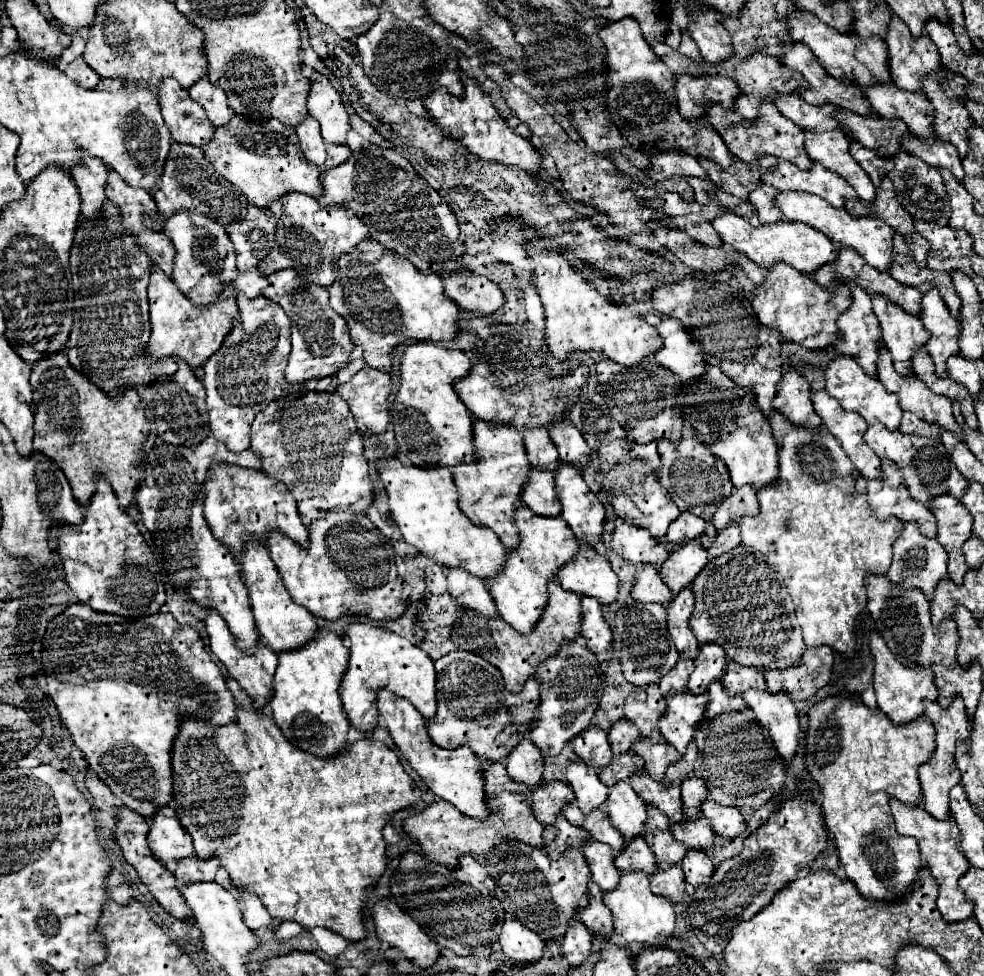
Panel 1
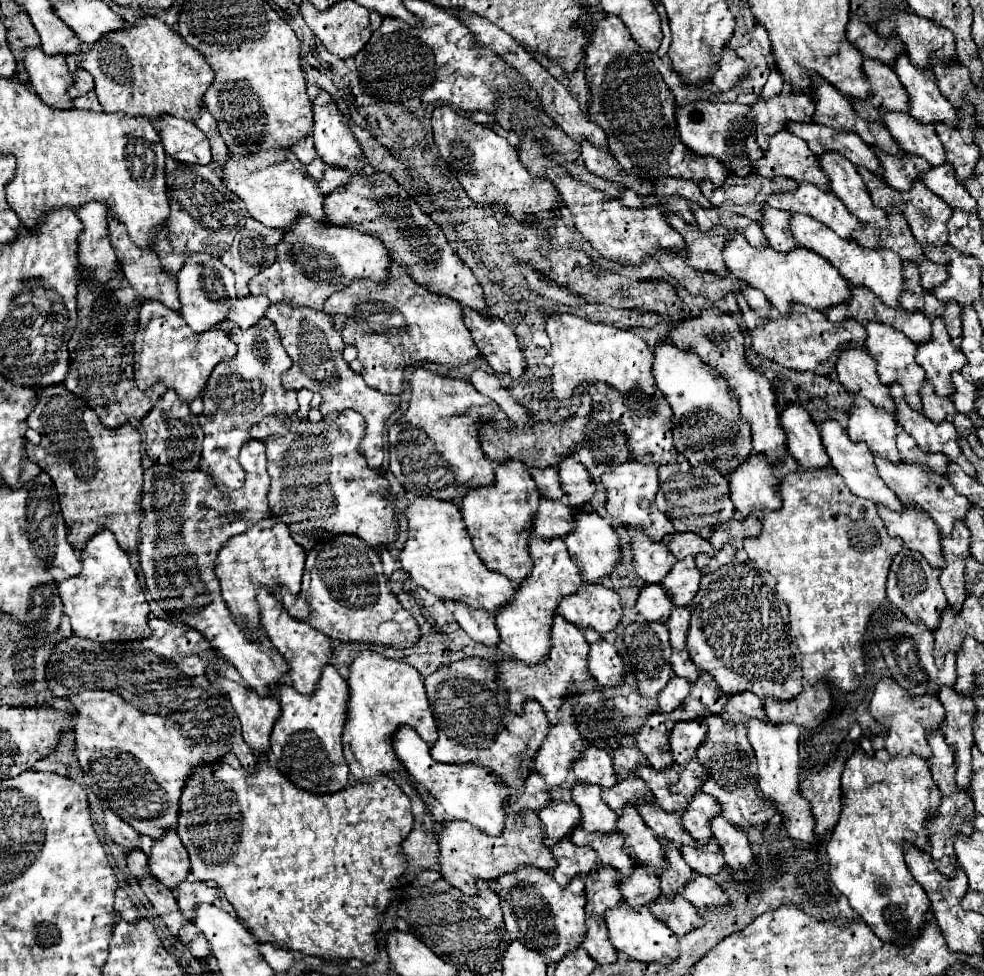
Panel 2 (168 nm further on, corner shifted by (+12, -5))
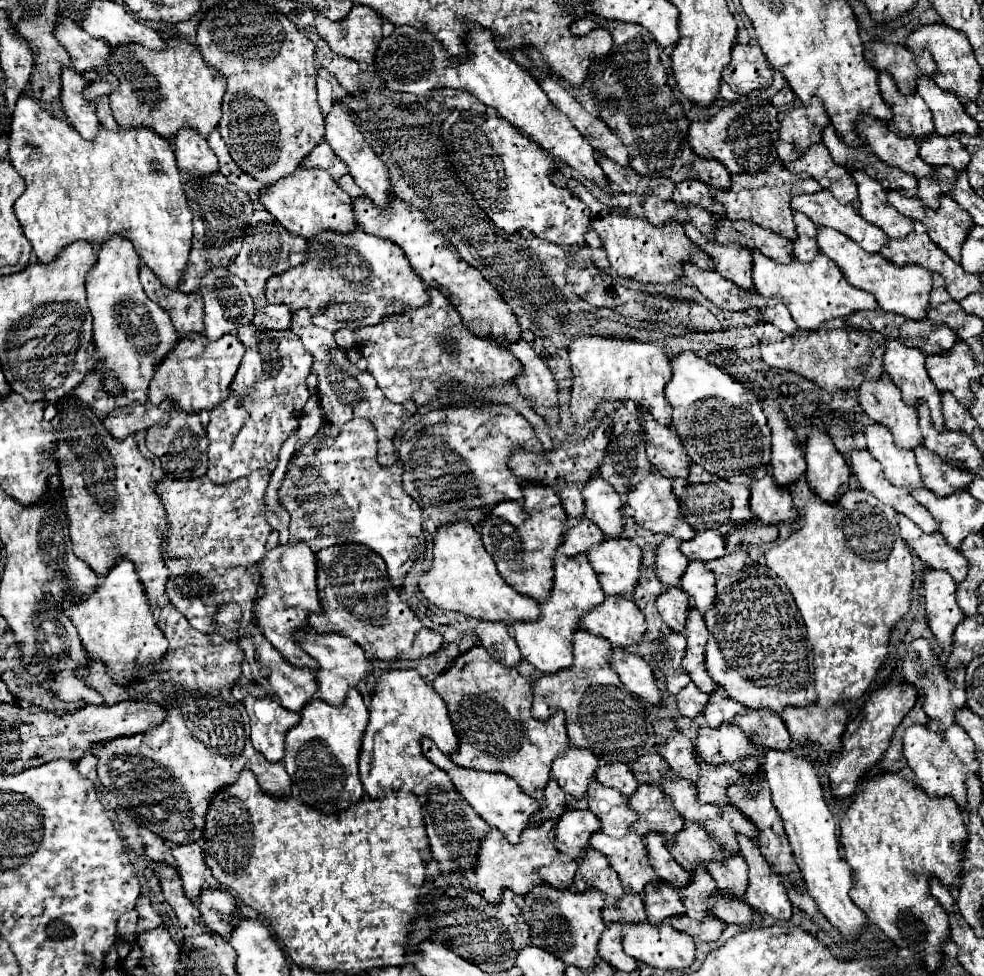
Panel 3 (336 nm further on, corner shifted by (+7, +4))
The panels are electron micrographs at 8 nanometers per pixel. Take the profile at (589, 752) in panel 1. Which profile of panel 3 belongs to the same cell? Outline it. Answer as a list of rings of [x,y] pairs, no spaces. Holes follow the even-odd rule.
[[[609,762],[597,768],[597,780],[605,786],[617,788],[623,796],[631,796],[637,788],[637,780],[627,764],[623,762]]]

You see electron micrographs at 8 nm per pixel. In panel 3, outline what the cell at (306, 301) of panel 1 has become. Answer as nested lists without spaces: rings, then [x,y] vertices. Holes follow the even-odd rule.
[[[301,308],[295,310],[291,314],[291,330],[301,338],[303,346],[307,352],[311,352],[313,356],[313,366],[311,372],[317,374],[319,378],[319,386],[317,386],[317,394],[325,412],[325,420],[337,428],[341,428],[347,420],[351,418],[367,418],[375,424],[377,430],[377,440],[379,440],[379,452],[377,452],[377,462],[381,466],[391,466],[395,462],[395,450],[393,450],[393,436],[395,432],[401,428],[401,424],[405,422],[407,416],[415,414],[417,404],[413,400],[407,400],[405,404],[393,404],[389,402],[383,392],[377,388],[373,376],[369,372],[361,372],[357,370],[357,366],[347,358],[345,348],[339,348],[333,334],[329,330],[317,328],[311,320],[313,316],[309,314],[309,310]]]

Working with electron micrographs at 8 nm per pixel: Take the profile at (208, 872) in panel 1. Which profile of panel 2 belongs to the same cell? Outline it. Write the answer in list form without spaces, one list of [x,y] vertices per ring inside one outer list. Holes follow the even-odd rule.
[[[184,881],[180,885],[180,889],[176,891],[176,895],[178,895],[180,911],[184,913],[184,917],[192,919],[192,911],[196,909],[196,905],[200,905],[200,903],[214,903],[218,899],[218,889],[210,889],[204,883]]]

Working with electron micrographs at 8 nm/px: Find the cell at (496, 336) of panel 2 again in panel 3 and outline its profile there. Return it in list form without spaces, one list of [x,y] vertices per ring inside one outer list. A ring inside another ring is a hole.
[[[519,338],[517,342],[507,344],[507,348],[521,362],[521,374],[517,374],[513,380],[519,386],[519,392],[531,402],[531,408],[539,416],[543,416],[545,420],[549,420],[551,426],[555,426],[559,420],[559,400],[557,384],[551,370],[543,364],[539,354],[527,340]]]

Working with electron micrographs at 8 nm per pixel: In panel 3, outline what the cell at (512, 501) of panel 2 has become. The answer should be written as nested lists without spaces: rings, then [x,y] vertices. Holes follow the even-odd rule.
[[[523,482],[523,502],[501,500],[497,502],[485,520],[481,522],[481,538],[485,550],[495,560],[499,574],[517,592],[535,598],[537,602],[549,596],[549,584],[553,578],[553,556],[557,544],[561,544],[561,528],[565,528],[565,510],[557,492],[545,484]]]

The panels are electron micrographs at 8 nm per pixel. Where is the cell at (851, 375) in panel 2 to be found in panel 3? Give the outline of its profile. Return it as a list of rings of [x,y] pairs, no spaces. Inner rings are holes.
[[[881,374],[881,378],[877,380],[865,380],[861,388],[857,390],[857,400],[869,418],[873,418],[879,424],[885,424],[891,430],[893,438],[897,440],[901,448],[913,450],[917,448],[917,444],[921,444],[921,430],[917,426],[917,410],[901,398],[901,390],[893,384],[893,380],[887,374]]]

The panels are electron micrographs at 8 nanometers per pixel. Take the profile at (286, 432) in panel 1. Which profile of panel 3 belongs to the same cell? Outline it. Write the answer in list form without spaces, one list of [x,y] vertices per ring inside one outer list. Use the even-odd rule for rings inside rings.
[[[367,418],[349,420],[339,436],[335,438],[311,438],[301,450],[293,454],[289,460],[289,470],[279,488],[279,504],[289,512],[291,524],[291,540],[303,540],[311,544],[313,550],[319,550],[321,536],[325,546],[343,544],[343,542],[359,542],[373,548],[387,564],[387,574],[395,582],[395,586],[403,584],[405,574],[419,558],[425,548],[425,536],[421,528],[421,508],[419,504],[403,490],[401,462],[391,468],[383,468],[377,464],[377,432]]]

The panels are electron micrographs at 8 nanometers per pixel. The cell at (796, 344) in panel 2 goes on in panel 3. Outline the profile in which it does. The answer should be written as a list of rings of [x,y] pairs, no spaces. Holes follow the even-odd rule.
[[[833,318],[823,322],[817,330],[811,332],[797,330],[795,334],[784,334],[768,322],[760,322],[760,325],[764,331],[760,340],[760,350],[765,364],[769,364],[771,368],[783,368],[801,374],[829,392],[849,390],[849,388],[857,390],[861,380],[867,380],[871,376],[873,366],[875,366],[875,376],[883,374],[881,360],[885,352],[885,338],[879,332],[865,332],[859,328],[851,330],[847,320],[843,318]],[[867,340],[869,340],[869,352],[867,352]]]

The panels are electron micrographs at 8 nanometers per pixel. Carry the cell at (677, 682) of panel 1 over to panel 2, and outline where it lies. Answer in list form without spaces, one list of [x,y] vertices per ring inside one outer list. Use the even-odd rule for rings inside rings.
[[[672,677],[666,685],[666,689],[660,691],[660,695],[658,695],[662,711],[670,713],[670,711],[678,709],[684,703],[684,697],[688,697],[688,693],[690,693],[690,683],[686,679]]]

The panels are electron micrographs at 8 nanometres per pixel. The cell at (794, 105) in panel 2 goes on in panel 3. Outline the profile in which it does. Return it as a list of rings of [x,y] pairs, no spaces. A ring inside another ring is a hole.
[[[811,98],[811,104],[795,100],[795,108],[779,114],[779,140],[775,142],[779,160],[787,162],[797,158],[807,146],[821,142],[821,128],[829,124],[829,116],[819,98]]]

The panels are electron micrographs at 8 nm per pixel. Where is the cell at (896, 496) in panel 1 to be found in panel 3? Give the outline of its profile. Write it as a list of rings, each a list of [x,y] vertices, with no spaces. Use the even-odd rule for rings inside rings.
[[[899,514],[899,534],[921,558],[923,566],[947,570],[955,582],[961,582],[967,572],[967,560],[957,548],[951,548],[941,532],[925,534],[907,516]]]

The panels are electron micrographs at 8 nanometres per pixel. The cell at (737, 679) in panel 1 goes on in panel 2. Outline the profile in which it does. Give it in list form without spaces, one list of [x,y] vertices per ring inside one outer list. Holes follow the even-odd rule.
[[[738,693],[738,695],[728,697],[722,719],[738,725],[738,723],[744,723],[744,717],[756,717],[760,721],[768,719],[764,713],[760,697],[756,697],[754,693]]]

